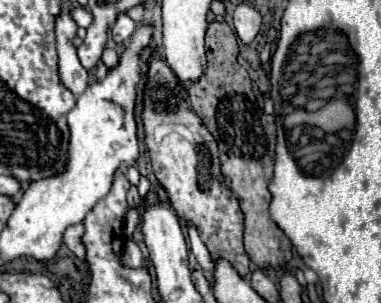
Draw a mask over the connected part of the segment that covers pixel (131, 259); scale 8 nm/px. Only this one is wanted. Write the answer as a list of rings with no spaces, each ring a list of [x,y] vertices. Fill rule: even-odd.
[[[126,240],[126,245],[122,249],[122,263],[130,269],[140,269],[144,265],[144,257],[140,247],[133,240]]]

